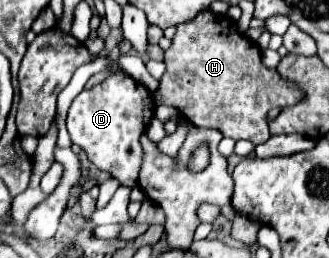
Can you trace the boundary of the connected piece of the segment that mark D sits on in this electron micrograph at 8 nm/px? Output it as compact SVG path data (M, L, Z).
M113 74L91 90L83 90L73 100L69 112L73 112L73 116L67 116L67 130L73 144L81 146L89 160L93 160L99 170L117 178L121 186L137 186L143 164L143 146L139 138L155 112L151 92L129 76Z

